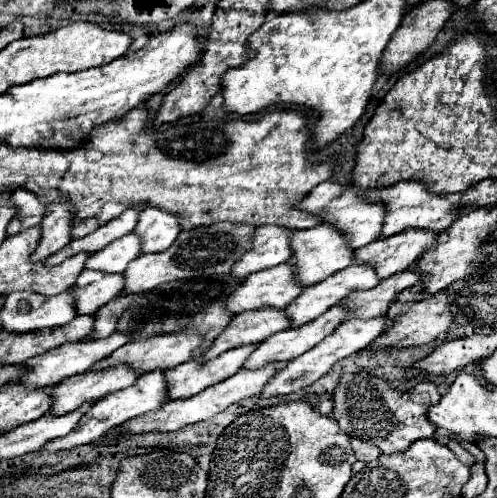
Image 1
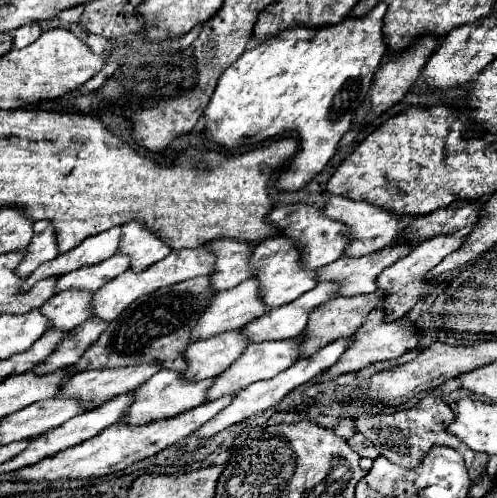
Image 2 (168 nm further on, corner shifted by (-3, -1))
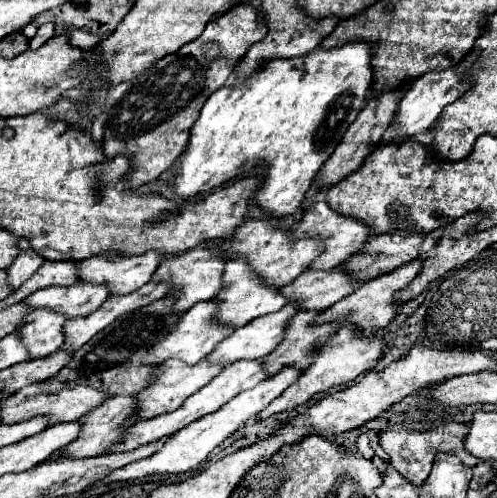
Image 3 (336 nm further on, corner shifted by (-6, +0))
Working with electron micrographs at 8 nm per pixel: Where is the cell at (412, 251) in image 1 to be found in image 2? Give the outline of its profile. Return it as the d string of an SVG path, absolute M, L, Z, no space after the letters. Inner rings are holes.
M411 244L387 246L379 252L361 256L361 258L339 258L323 268L319 268L319 282L339 282L337 296L357 296L375 292L375 278L399 258L411 252Z

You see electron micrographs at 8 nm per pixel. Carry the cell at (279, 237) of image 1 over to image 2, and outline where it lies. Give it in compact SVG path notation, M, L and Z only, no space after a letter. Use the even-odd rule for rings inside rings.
M217 238L211 242L215 254L215 274L211 274L211 290L229 290L253 276L249 268L249 244L243 240Z

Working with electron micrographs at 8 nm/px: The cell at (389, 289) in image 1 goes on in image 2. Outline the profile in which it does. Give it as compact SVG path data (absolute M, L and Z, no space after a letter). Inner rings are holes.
M373 292L373 294L363 294L363 296L351 296L351 298L333 298L331 302L325 302L323 306L319 306L319 310L311 312L311 318L307 322L307 342L303 342L303 354L299 354L299 358L309 358L313 356L319 348L339 340L339 338L347 338L351 334L355 334L355 330L363 324L365 316L381 306L383 302L383 294L381 292Z

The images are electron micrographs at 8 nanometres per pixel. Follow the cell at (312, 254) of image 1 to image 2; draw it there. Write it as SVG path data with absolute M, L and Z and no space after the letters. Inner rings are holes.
M275 236L275 238L267 238L267 240L259 242L255 246L255 258L251 258L251 260L255 262L255 266L259 266L259 274L255 274L255 278L259 278L259 284L263 284L263 300L271 308L279 308L283 304L293 302L307 290L315 288L315 284L317 284L317 280L315 280L317 270L307 270L301 264L299 248L293 244L293 240L289 240L285 236Z

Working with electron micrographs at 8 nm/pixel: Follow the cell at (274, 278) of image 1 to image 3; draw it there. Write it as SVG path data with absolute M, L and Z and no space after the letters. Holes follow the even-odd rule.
M210 299L210 301L200 301L196 303L192 309L188 309L182 317L182 321L172 329L172 333L162 339L156 347L154 347L154 357L146 357L144 361L158 361L158 363L164 363L166 359L170 357L178 357L190 365L196 365L202 357L206 357L208 353L214 351L214 347L226 339L230 333L234 333L234 327L230 325L224 325L216 319L216 313L218 313L218 305L220 301L218 299Z

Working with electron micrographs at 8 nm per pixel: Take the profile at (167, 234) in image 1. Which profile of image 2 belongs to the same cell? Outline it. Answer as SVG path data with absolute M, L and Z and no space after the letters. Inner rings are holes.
M133 220L123 226L123 242L119 242L119 252L131 258L129 270L145 270L145 266L163 260L171 248L151 234L151 230L147 230L139 220Z

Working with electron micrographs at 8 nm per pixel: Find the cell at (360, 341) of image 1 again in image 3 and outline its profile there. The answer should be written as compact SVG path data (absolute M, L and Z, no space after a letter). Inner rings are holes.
M284 367L280 373L276 373L274 377L258 383L256 387L242 391L240 395L236 395L230 403L226 403L224 407L220 407L218 411L186 425L184 429L180 429L178 433L174 433L166 445L154 453L152 457L146 457L138 463L130 463L122 469L116 469L114 473L110 473L110 477L106 481L132 481L132 479L140 479L152 473L186 473L190 469L194 469L196 465L200 465L226 437L230 437L236 429L240 429L248 419L254 419L272 399L276 399L284 389L288 389L298 377L302 375L302 369L298 367Z

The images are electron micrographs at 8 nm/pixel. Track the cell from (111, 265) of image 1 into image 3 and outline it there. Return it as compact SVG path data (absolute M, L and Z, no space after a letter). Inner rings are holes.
M76 281L74 285L62 287L44 287L30 297L26 297L26 303L30 307L50 307L50 309L62 309L68 317L78 317L92 313L102 301L108 297L108 285L106 283L92 283L92 281Z

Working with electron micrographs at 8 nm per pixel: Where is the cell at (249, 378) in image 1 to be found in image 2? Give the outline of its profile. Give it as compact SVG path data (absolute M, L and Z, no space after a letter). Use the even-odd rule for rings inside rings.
M223 396L219 400L191 408L175 418L151 422L147 426L135 426L135 428L131 428L127 424L109 426L107 430L103 430L103 434L97 434L95 438L89 438L87 442L81 442L79 446L61 450L59 454L55 454L51 458L43 458L43 462L37 462L35 466L27 466L27 468L13 472L11 480L15 480L15 482L43 482L43 480L55 482L55 480L89 480L89 478L101 478L107 474L115 474L139 460L145 460L153 454L177 444L181 438L187 438L191 434L191 430L197 430L201 424L211 420L219 410L223 410L231 402L231 398L233 396Z

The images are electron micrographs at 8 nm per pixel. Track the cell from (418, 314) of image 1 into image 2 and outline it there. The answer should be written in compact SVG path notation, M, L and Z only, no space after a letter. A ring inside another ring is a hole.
M375 308L371 310L371 314L367 314L363 326L351 336L355 338L355 342L351 342L351 346L339 356L339 362L335 362L335 366L331 366L331 370L327 370L327 374L319 374L319 378L313 378L311 382L317 384L317 382L327 382L327 380L335 380L337 376L341 374L347 374L347 372L357 372L369 364L375 364L375 362L383 362L383 360L391 360L391 358L397 358L409 350L413 350L417 346L417 340L419 340L419 334L417 334L417 328L413 322L407 322L407 320L395 320L395 322L385 322L383 320L385 314L383 310Z

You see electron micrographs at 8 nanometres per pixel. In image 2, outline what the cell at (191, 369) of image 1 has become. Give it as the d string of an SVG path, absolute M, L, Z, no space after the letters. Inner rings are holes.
M159 370L159 374L153 374L151 380L147 380L143 386L133 390L135 402L131 404L131 410L127 410L127 418L123 418L123 422L127 422L129 426L145 426L147 422L179 416L181 412L187 412L189 408L195 408L205 400L205 394L207 394L211 382L213 380L201 380L201 382L189 384L179 372Z

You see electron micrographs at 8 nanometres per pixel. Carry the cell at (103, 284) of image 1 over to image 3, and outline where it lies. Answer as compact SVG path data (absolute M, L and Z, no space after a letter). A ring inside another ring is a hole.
M34 309L26 321L18 327L18 335L26 341L34 359L42 359L64 345L64 323L66 315L54 309Z

